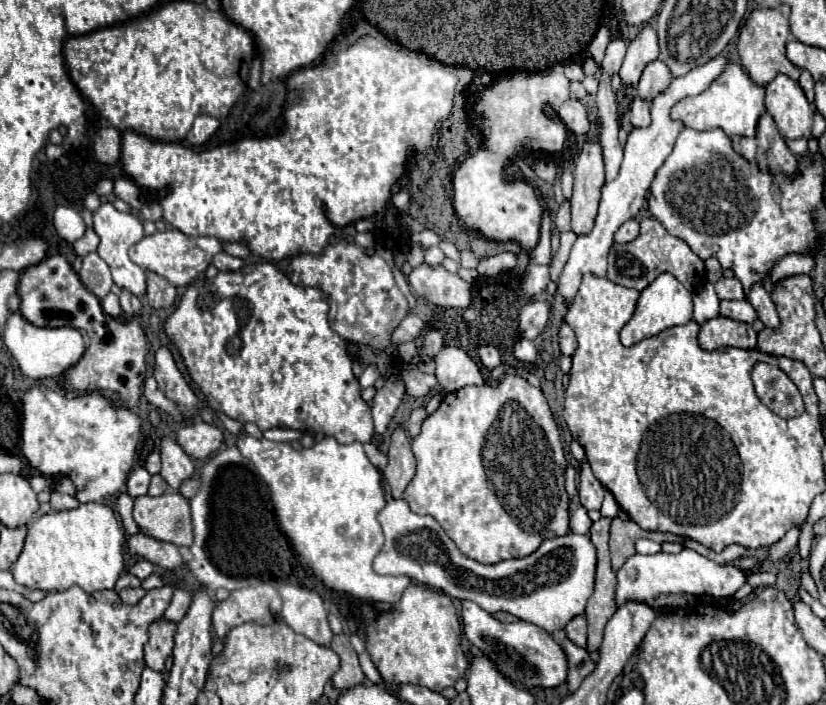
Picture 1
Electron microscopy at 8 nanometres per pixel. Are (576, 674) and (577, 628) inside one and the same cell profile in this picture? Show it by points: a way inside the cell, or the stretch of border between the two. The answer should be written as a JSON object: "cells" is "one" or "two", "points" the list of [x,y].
{"cells":"two","points":[[564,629],[564,633],[567,635],[567,638],[573,644],[575,644],[575,646],[580,646],[581,648],[587,649]]}

